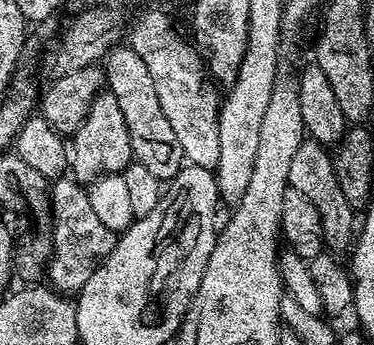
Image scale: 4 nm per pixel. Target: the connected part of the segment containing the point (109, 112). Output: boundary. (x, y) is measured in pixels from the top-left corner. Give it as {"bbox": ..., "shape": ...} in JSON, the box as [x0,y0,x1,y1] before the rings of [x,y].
{"bbox":[70,92,134,184],"shape":[[[101,92],[90,104],[90,112],[86,120],[76,129],[70,138],[70,170],[77,182],[91,184],[97,178],[113,172],[122,172],[134,161],[130,144],[130,128],[126,128],[126,116],[122,116],[122,108],[118,100],[114,100],[111,92]]]}

